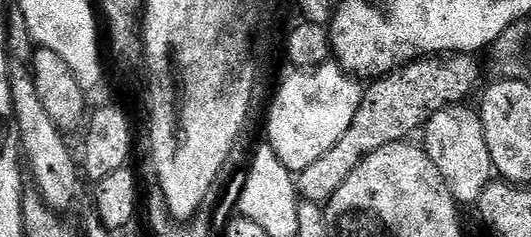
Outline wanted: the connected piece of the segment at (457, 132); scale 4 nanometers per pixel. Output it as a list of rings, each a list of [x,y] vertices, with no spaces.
[[[468,105],[447,107],[434,113],[423,128],[422,146],[428,152],[430,161],[438,165],[438,173],[446,181],[450,193],[461,204],[475,204],[485,189],[494,182],[494,168],[490,149],[486,145],[486,133],[475,110]]]

